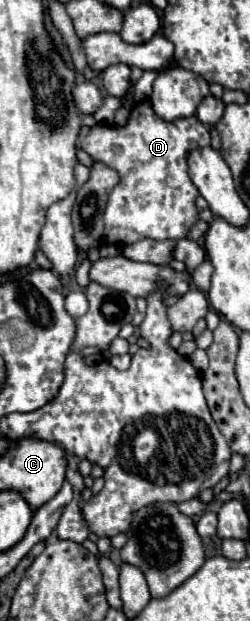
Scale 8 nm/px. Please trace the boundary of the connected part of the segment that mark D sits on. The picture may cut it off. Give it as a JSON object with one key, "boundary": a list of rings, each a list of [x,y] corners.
{"boundary":[[[149,100],[135,104],[125,126],[93,126],[83,138],[81,148],[93,160],[101,160],[119,172],[119,184],[111,190],[105,208],[103,240],[127,246],[143,238],[185,238],[197,222],[195,198],[199,196],[195,184],[187,178],[187,154],[207,144],[209,130],[195,116],[165,122],[153,112]]]}

